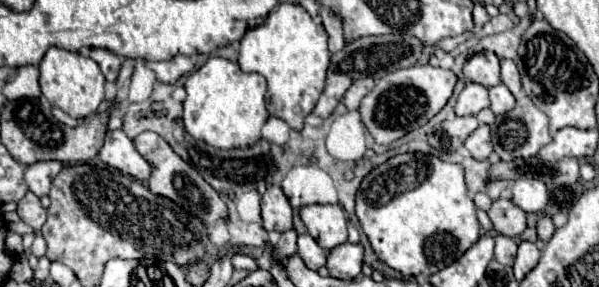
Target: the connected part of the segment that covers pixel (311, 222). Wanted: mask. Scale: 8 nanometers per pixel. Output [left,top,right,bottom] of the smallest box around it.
[300,205,348,249]

